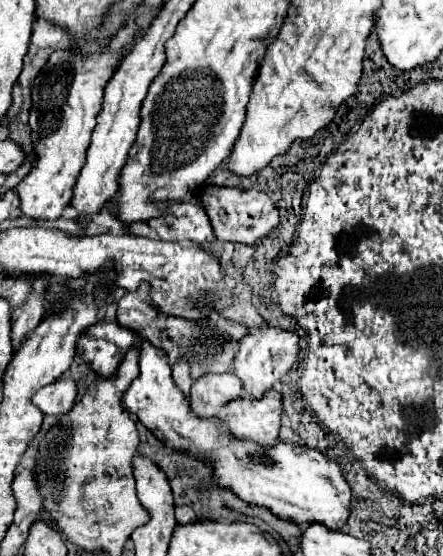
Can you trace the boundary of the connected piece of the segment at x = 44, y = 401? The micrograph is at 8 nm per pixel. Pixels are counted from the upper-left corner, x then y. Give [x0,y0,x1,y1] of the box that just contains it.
[35,380,77,416]

